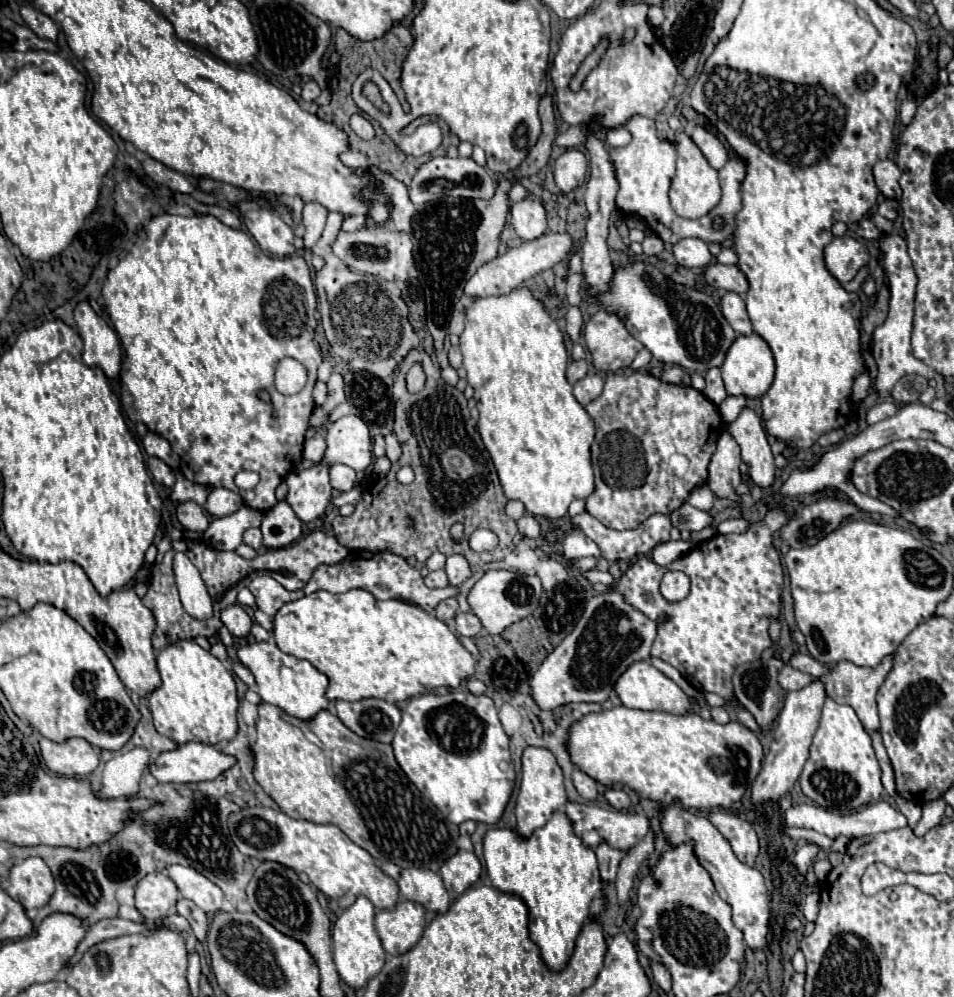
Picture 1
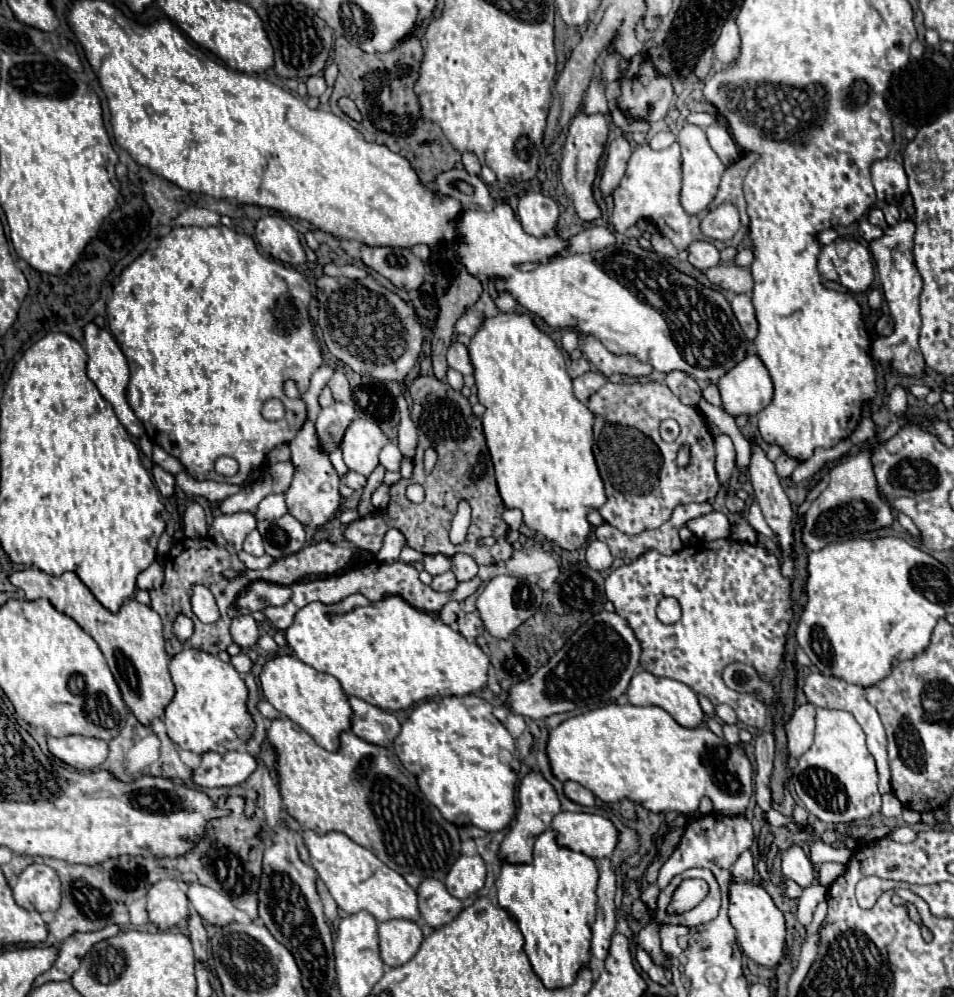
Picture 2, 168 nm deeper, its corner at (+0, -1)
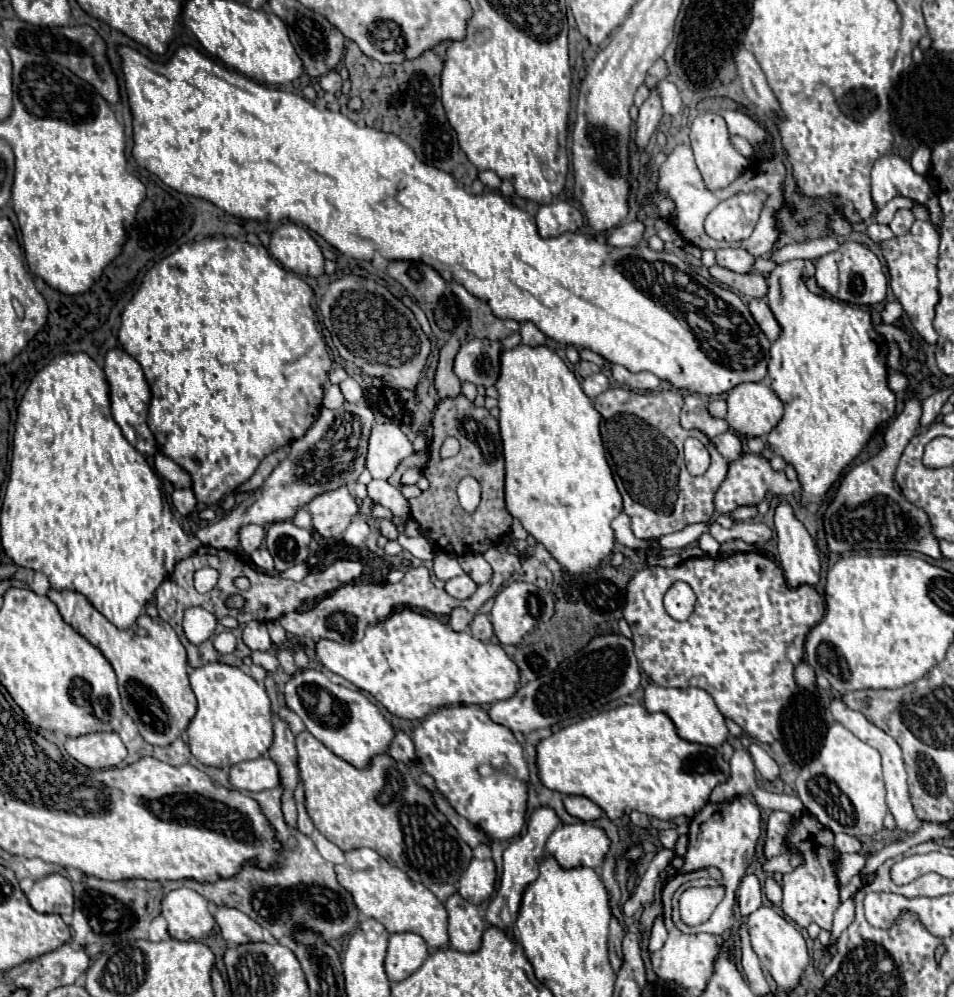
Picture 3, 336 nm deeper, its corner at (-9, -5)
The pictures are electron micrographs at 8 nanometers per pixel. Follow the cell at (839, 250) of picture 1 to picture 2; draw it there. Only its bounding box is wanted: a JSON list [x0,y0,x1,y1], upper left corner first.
[817,239,875,293]

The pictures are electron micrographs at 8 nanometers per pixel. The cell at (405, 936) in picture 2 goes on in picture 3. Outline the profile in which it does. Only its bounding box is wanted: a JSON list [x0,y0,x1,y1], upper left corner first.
[384,933,428,981]

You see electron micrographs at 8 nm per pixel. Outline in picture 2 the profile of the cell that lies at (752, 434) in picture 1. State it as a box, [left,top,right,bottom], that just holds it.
[751,445,793,551]

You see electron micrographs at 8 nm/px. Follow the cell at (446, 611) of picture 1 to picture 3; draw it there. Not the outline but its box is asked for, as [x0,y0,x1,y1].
[450,607,474,631]

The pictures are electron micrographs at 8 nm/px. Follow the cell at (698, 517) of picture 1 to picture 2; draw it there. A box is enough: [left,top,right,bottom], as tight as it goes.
[687,511,731,541]

